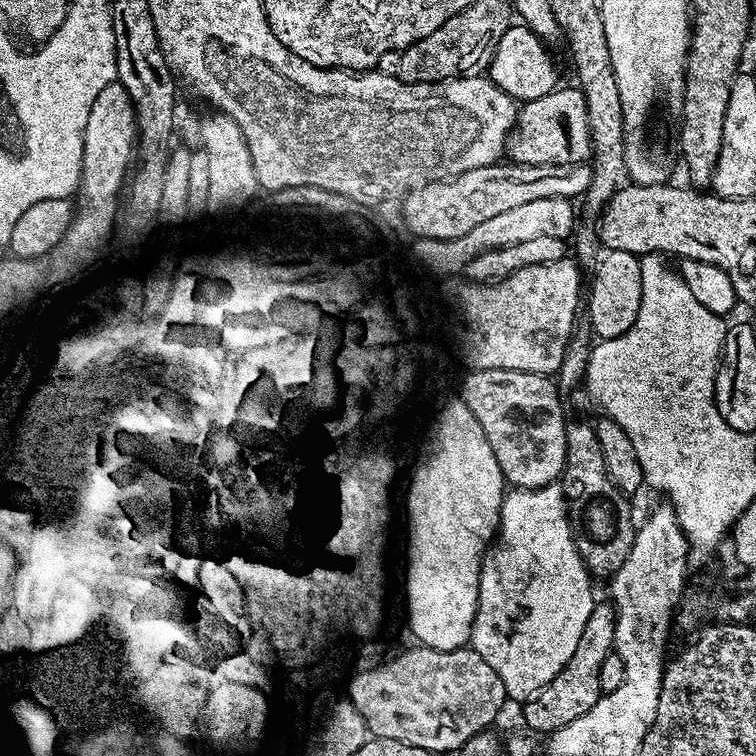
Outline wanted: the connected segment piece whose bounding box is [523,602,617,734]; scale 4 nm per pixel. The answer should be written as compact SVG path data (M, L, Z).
M597 603L580 639L580 649L572 655L567 668L561 670L541 692L537 692L533 699L523 705L524 720L534 731L551 734L562 726L570 726L574 718L582 718L582 714L586 714L590 706L600 699L602 662L606 662L616 647L616 615L611 603Z

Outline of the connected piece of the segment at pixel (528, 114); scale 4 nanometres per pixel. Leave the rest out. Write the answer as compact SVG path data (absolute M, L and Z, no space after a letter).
M557 86L550 94L542 94L542 98L523 101L516 114L516 127L508 137L506 152L511 163L526 166L589 163L591 132L587 124L586 98L580 88Z

